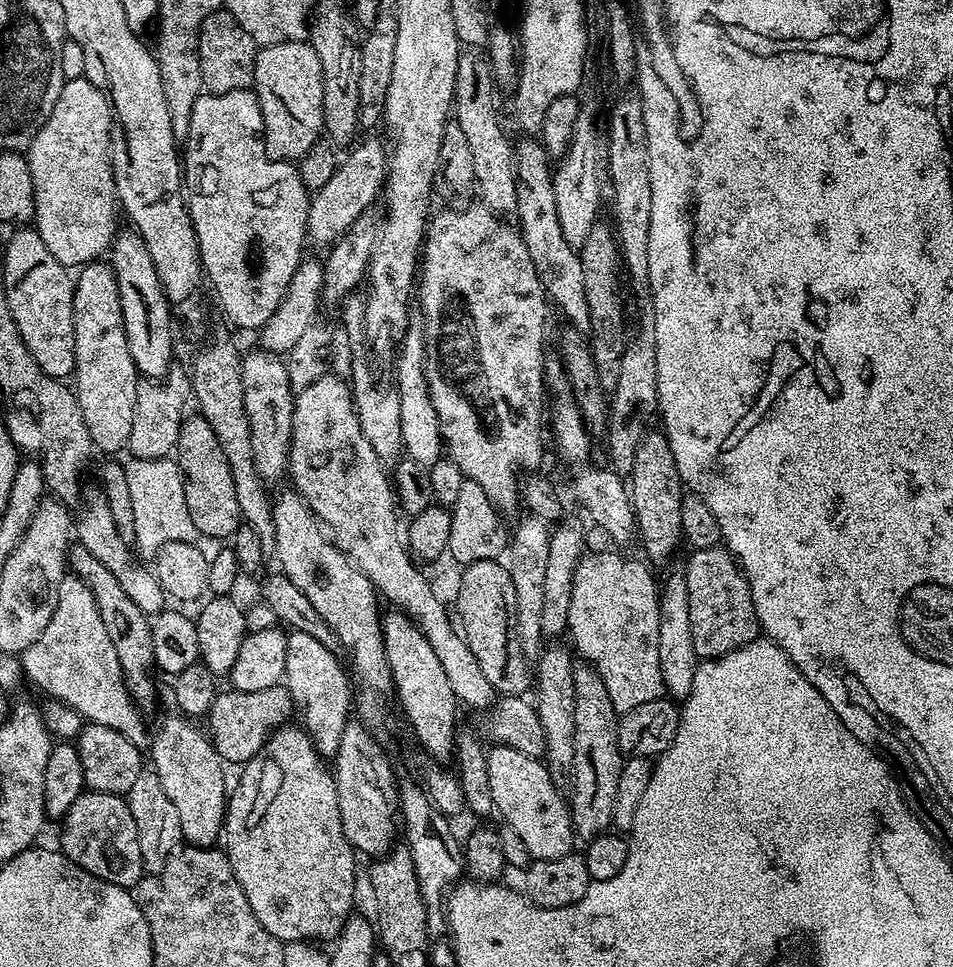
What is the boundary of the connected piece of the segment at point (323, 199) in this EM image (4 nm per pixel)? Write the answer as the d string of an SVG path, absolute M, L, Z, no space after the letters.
M362 140L351 149L353 152L345 160L343 157L337 163L334 174L330 174L330 182L326 182L326 186L315 189L314 195L308 201L307 239L311 243L313 240L316 244L324 244L323 246L335 244L339 236L362 213L369 211L375 200L378 200L386 179L390 152L386 144L384 148L380 140Z

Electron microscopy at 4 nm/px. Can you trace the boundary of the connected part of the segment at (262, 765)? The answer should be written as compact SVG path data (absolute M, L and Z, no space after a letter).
M285 726L276 729L269 736L268 741L250 758L248 763L239 769L240 781L236 784L236 789L231 789L230 795L226 800L226 811L224 813L224 830L222 833L222 851L228 856L230 870L234 870L234 878L238 878L238 886L242 886L242 894L246 894L246 902L250 902L250 910L254 910L254 918L266 926L266 930L281 942L289 940L302 940L305 942L320 942L316 940L331 941L342 930L342 926L348 917L353 915L352 899L356 896L356 858L351 842L343 833L342 818L339 817L338 790L333 773L326 767L325 761L319 752L312 745L312 740L303 727Z

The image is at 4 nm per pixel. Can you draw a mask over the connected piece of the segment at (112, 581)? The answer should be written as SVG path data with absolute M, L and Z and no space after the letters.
M76 542L69 547L67 567L71 575L90 586L94 602L98 606L98 614L102 614L102 626L106 626L106 634L110 634L114 650L118 650L118 662L122 666L128 693L132 695L137 708L147 710L156 700L156 680L152 675L157 675L158 672L150 616L138 608L137 603L122 590L121 583L86 550L86 546Z

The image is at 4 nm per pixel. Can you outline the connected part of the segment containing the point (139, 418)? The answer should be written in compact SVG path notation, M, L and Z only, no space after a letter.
M179 366L169 368L161 380L156 378L141 379L140 385L138 386L138 398L134 402L134 430L130 430L127 451L138 459L162 459L164 457L171 457L174 449L180 443L180 427L182 427L186 419L184 407L187 406L188 400L190 404L193 396L191 375L187 371L184 373Z

